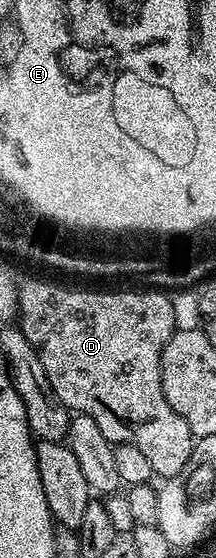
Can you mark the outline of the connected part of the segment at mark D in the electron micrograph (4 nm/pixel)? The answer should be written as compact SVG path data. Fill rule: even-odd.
M29 279L26 283L20 284L17 292L17 319L23 337L27 337L27 341L31 341L31 345L35 349L35 353L39 353L39 361L43 365L43 373L47 373L47 381L49 382L49 390L57 396L57 400L68 407L70 412L83 413L91 420L99 425L100 432L106 437L107 441L112 445L126 443L127 445L135 445L135 449L140 449L147 457L147 461L151 461L151 469L154 476L168 477L170 475L178 475L179 472L187 465L187 461L193 452L195 436L192 429L187 425L187 421L183 421L183 417L179 417L179 413L175 413L175 409L171 409L171 405L167 405L167 397L163 397L163 381L161 380L161 354L167 345L167 341L177 330L175 325L175 313L171 309L171 301L169 295L164 290L152 289L153 291L76 291L73 287L60 287L57 283L44 283L41 279Z

